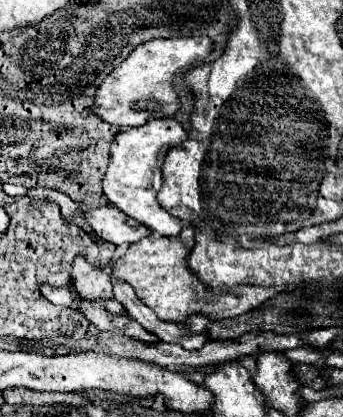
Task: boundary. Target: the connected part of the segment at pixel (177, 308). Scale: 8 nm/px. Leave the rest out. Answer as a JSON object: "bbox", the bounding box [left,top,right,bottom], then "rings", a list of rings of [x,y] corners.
{"bbox":[112,228,248,322],"rings":[[[188,228],[178,236],[154,236],[134,242],[128,252],[112,264],[112,272],[122,282],[128,282],[136,296],[156,312],[164,322],[184,322],[192,314],[204,314],[210,320],[224,320],[230,316],[240,316],[248,312],[248,292],[228,292],[224,296],[214,296],[212,292],[202,292],[200,280],[188,270],[186,258],[194,246],[188,236]]]}

